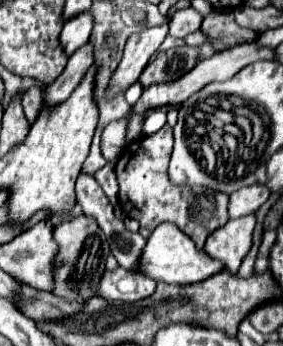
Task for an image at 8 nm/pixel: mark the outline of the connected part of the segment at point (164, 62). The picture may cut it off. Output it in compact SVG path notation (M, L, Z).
M171 48L167 52L159 52L143 70L139 82L147 88L155 82L171 82L187 74L189 70L195 68L199 62L199 48Z

